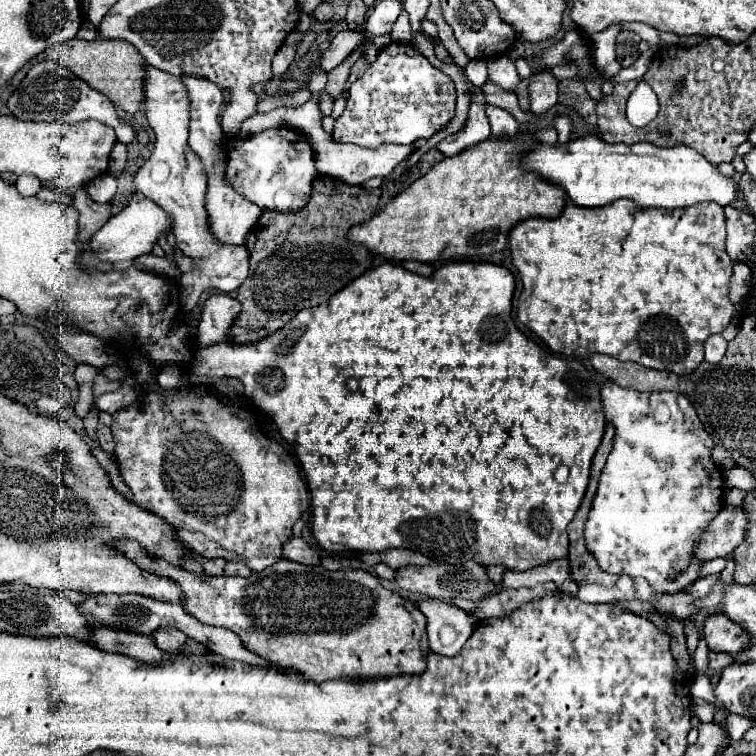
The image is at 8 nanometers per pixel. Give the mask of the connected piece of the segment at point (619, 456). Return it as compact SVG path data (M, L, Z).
M606 381L600 387L600 401L606 423L614 425L616 435L586 521L586 547L606 573L644 577L650 587L660 593L682 591L696 581L696 573L702 565L694 559L694 541L706 523L722 509L720 497L724 495L724 479L710 457L714 443L692 403L680 393L640 393Z

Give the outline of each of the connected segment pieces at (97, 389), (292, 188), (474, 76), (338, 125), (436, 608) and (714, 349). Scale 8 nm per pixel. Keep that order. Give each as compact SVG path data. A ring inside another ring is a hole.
M102 373L96 375L93 381L93 403L91 409L96 409L96 399L98 396L108 392L114 392L121 387L118 381L108 381Z
M286 127L266 129L246 139L238 139L238 137L226 137L226 139L228 139L228 179L232 179L232 187L236 187L240 195L256 203L260 209L298 211L300 207L304 207L312 189L312 179L318 175L308 139L300 137L298 131L292 131Z
M480 59L470 61L470 63L466 65L466 75L468 75L468 79L470 79L472 83L476 83L476 85L486 83L486 81L488 81L488 67L486 67L486 61L480 61Z
M390 43L388 47L380 49L370 69L348 89L346 107L344 113L334 123L332 137L336 143L354 143L360 147L414 143L418 139L428 139L434 133L438 133L454 117L454 105L456 105L456 89L446 73L436 69L414 45Z
M418 599L428 619L428 641L434 653L454 657L474 633L478 619L438 599Z
M710 335L704 343L704 359L708 363L720 363L726 353L726 339L722 335Z

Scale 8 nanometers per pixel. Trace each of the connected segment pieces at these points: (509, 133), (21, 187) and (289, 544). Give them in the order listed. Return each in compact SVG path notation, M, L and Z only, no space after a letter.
M486 104L485 112L488 115L488 119L490 119L494 139L516 139L516 135L518 135L516 119L508 111Z
M20 175L18 181L16 181L16 189L24 197L36 197L40 187L42 187L40 181L36 177L32 177L32 175Z
M292 535L284 545L282 545L282 557L292 559L302 565L318 565L318 553L300 537Z

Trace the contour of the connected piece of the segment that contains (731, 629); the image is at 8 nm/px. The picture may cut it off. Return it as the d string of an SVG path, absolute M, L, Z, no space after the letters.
M716 613L704 621L704 641L710 651L736 655L736 651L742 651L750 643L750 635L724 613Z

